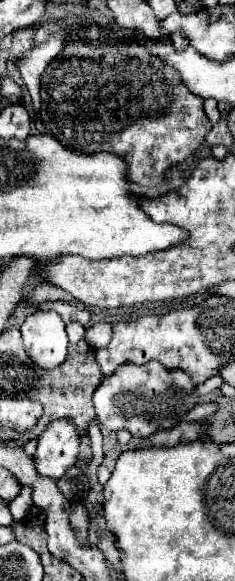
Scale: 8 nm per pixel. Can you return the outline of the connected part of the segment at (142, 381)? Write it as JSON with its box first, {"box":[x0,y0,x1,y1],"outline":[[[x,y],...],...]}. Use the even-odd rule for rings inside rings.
{"box":[93,366,199,438],"outline":[[[123,366],[113,378],[103,378],[93,394],[97,422],[107,430],[129,430],[135,438],[147,438],[157,430],[169,430],[177,418],[191,410],[199,396],[193,392],[197,384],[183,370],[167,370],[165,366]]]}

